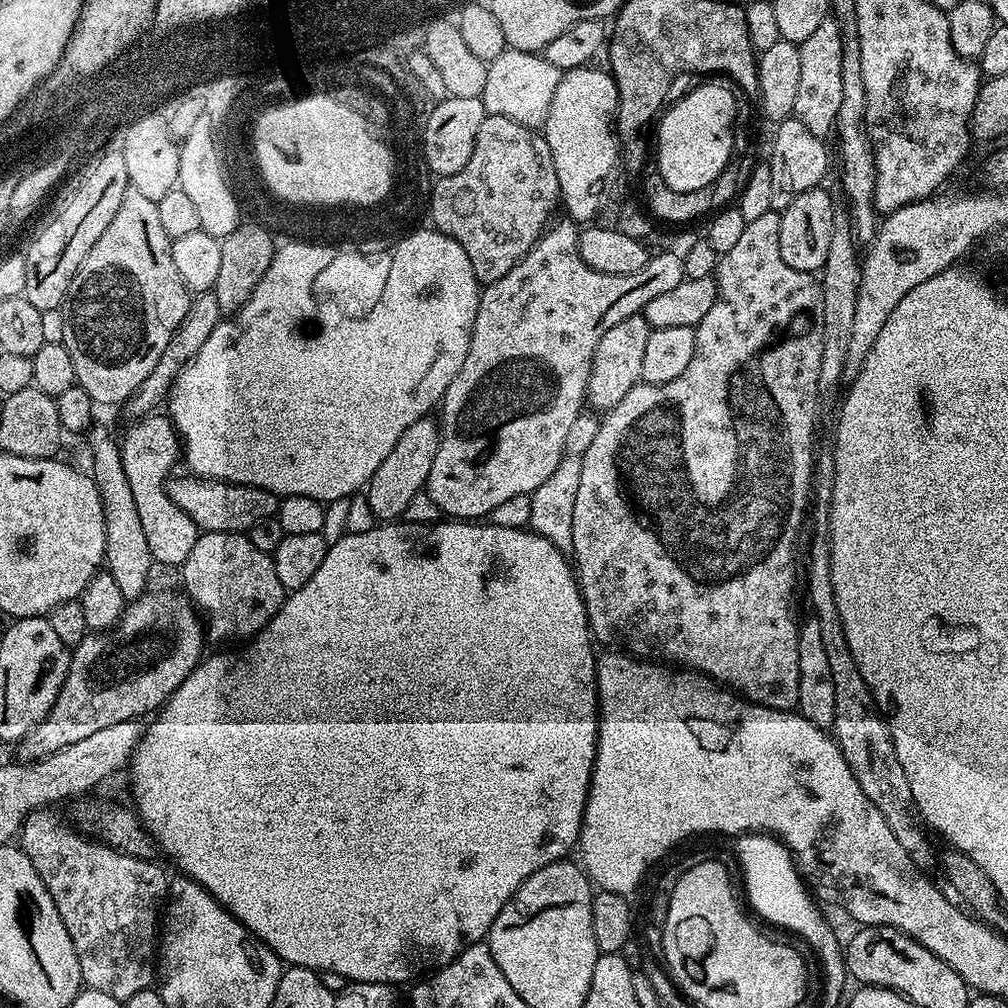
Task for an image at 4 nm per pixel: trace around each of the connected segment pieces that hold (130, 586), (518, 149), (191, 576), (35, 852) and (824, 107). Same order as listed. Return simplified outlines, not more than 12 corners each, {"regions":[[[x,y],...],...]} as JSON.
{"regions":[[[100,422],[86,434],[106,522],[105,567],[126,602],[154,561],[121,460]],[[485,115],[470,162],[431,185],[431,227],[481,285],[561,204],[537,129]],[[200,532],[179,572],[209,641],[247,641],[284,604],[271,555]],[[27,816],[83,987],[121,1002],[158,976],[169,873]],[[827,18],[799,43],[794,116],[832,136],[842,106],[842,34]]]}

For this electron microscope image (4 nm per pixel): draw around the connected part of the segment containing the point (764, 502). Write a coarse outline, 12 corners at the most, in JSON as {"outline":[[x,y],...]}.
{"outline":[[780,212],[581,456],[595,643],[798,702],[822,290]]}

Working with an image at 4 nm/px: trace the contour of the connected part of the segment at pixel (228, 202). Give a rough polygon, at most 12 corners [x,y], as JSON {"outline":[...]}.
{"outline":[[185,135],[178,187],[200,231],[223,240],[242,222],[217,141]]}

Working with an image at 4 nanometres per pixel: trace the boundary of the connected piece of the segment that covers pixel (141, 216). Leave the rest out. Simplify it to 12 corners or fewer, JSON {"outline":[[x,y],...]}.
{"outline":[[128,187],[59,307],[77,385],[123,405],[192,296]]}

